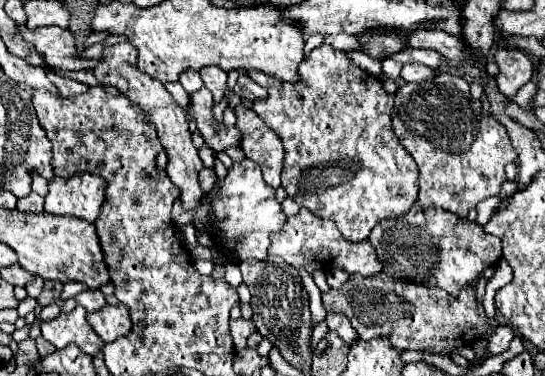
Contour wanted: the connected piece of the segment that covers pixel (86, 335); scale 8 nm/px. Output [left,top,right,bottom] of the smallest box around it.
[41,306,105,356]

